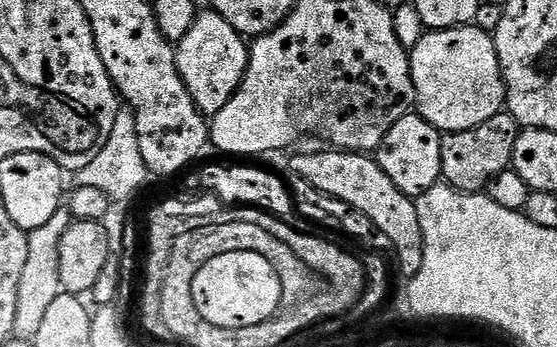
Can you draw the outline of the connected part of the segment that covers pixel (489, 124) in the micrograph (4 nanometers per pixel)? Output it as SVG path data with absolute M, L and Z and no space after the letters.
M508 111L492 115L480 127L448 133L442 138L442 176L445 184L467 195L478 195L504 170L511 168L514 148L520 132L518 120Z

